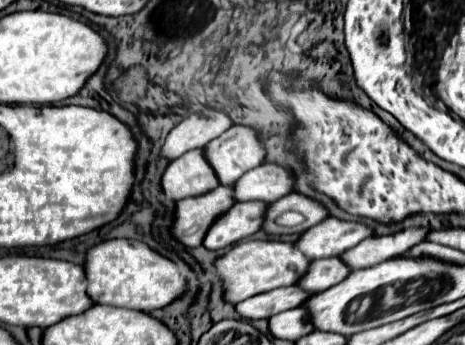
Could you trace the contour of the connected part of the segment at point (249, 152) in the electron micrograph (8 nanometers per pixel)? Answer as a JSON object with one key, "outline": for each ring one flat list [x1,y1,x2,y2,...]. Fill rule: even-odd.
{"outline":[[232,126,206,144,206,158,216,170,220,184,236,184,240,176,266,160,266,150,254,128]]}

